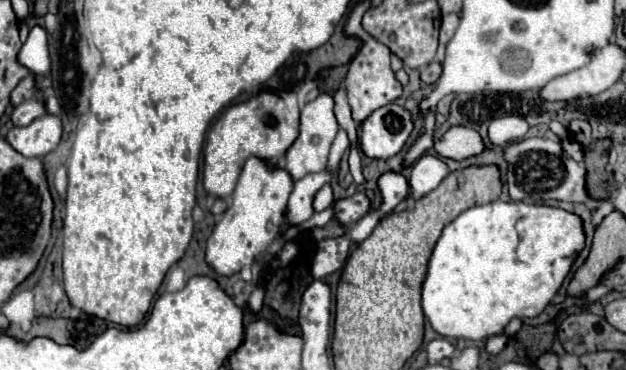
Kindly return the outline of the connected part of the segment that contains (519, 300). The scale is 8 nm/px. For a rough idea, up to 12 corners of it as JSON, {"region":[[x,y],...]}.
{"region":[[492,201],[448,223],[422,285],[442,337],[536,317],[582,217]]}

